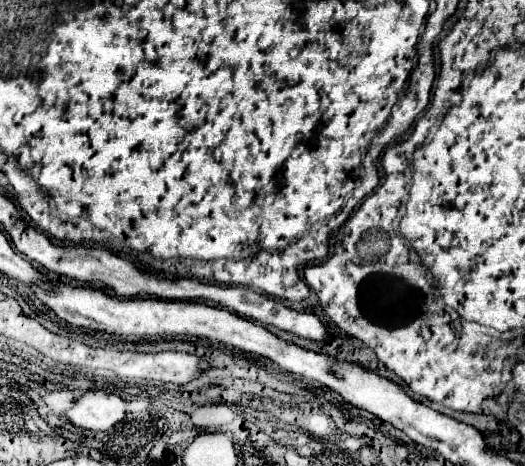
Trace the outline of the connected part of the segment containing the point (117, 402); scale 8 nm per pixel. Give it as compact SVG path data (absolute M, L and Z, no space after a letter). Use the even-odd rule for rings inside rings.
M90 389L65 412L67 420L85 430L107 430L125 418L125 400L104 390ZM119 406L119 408L103 408Z

